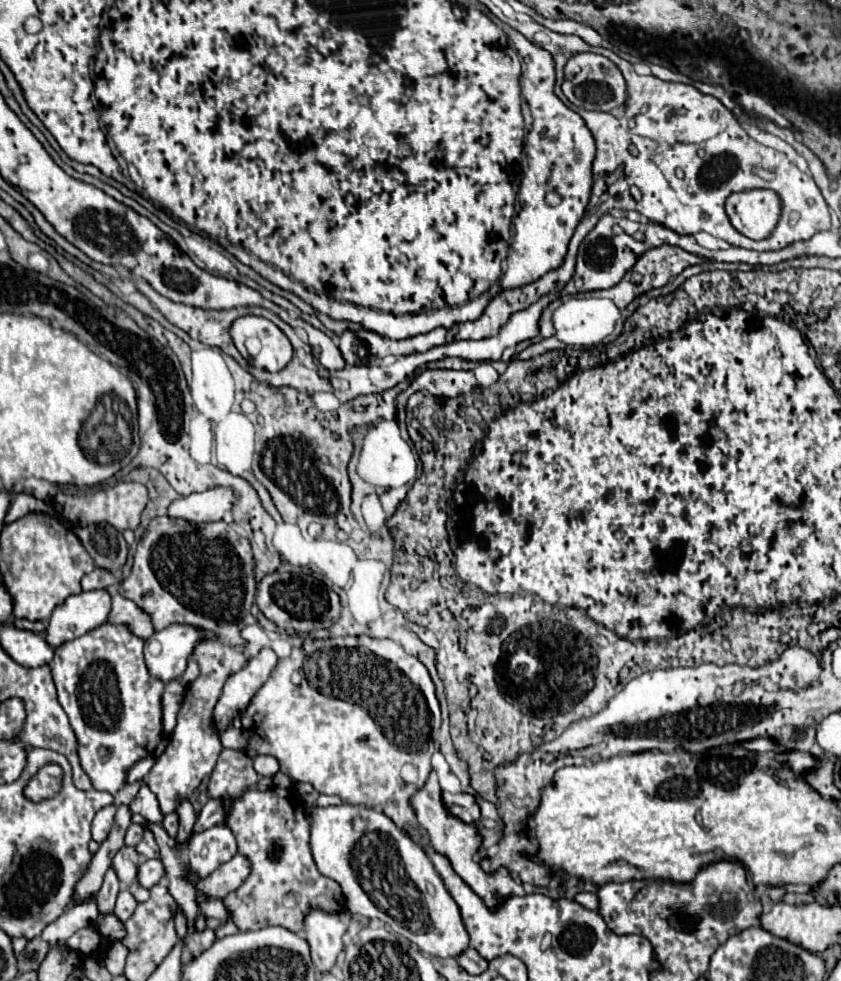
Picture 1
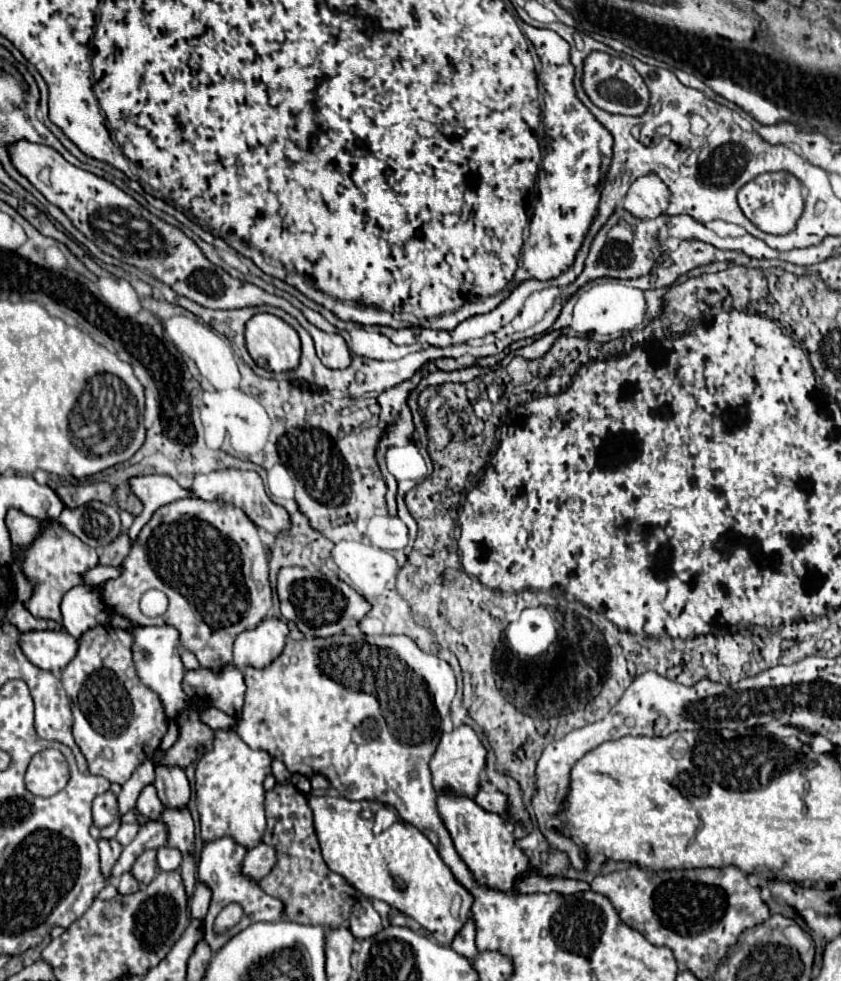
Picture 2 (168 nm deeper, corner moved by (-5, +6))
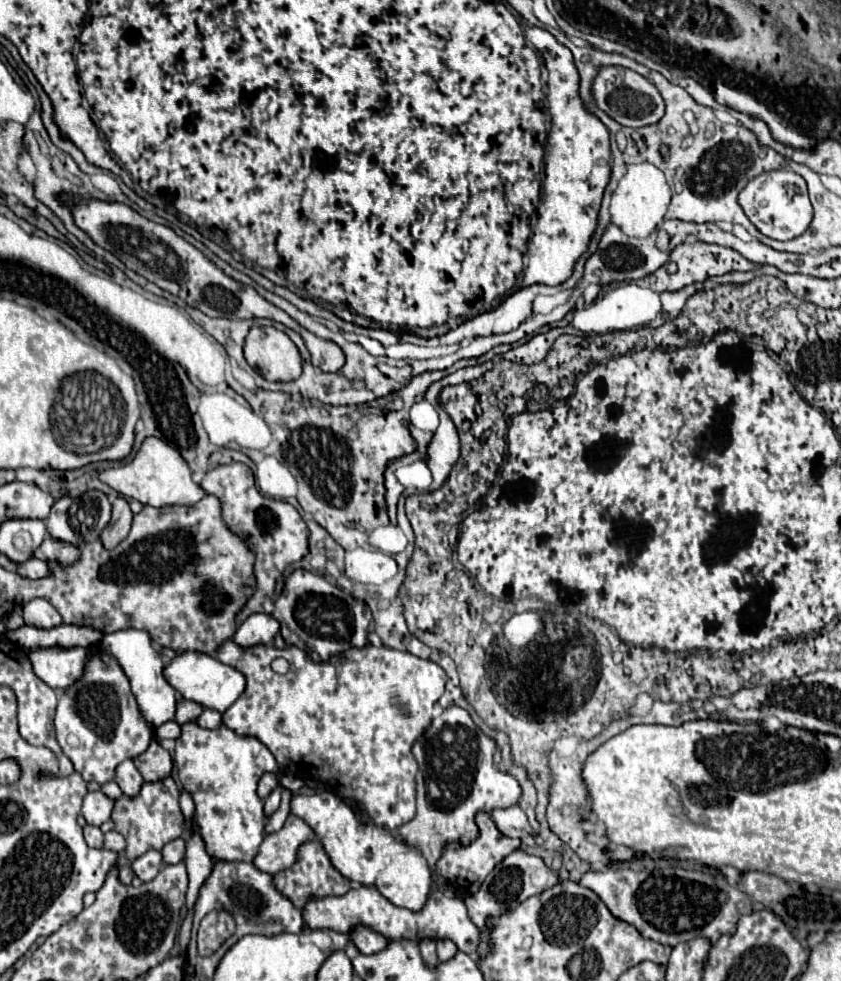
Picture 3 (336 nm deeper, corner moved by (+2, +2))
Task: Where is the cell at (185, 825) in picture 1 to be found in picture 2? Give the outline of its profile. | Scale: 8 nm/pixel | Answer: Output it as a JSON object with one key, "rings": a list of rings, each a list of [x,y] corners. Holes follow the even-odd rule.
{"rings":[[[156,767],[156,781],[154,787],[158,791],[158,799],[164,807],[170,809],[186,809],[190,803],[190,783],[180,767]]]}

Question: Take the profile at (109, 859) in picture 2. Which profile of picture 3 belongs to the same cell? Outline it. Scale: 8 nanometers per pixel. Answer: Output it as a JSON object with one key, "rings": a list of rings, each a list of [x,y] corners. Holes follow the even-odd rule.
{"rings":[[[85,825],[85,827],[83,827],[83,833],[85,833],[85,841],[87,841],[89,847],[97,847],[97,849],[103,847],[103,833],[101,833],[99,827]]]}

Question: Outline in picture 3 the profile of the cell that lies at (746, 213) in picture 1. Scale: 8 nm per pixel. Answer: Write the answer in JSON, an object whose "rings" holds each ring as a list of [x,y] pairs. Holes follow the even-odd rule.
{"rings":[[[767,171],[747,183],[747,187],[739,193],[739,205],[743,207],[749,221],[767,237],[777,241],[789,241],[803,235],[809,229],[813,219],[813,207],[807,195],[807,183],[801,175],[793,171]]]}

